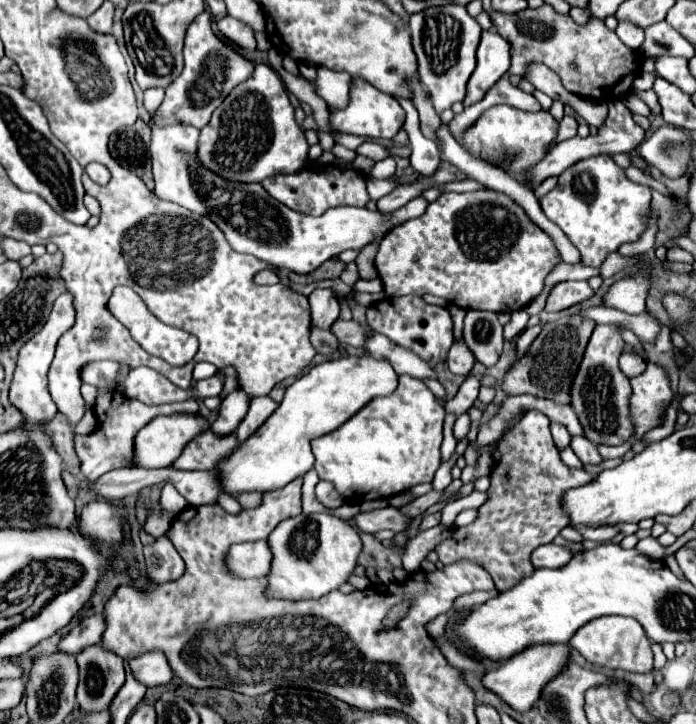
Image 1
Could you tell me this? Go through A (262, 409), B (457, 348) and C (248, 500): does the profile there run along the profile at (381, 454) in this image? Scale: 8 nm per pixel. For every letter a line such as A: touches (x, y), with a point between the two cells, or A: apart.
A: apart
B: apart
C: apart

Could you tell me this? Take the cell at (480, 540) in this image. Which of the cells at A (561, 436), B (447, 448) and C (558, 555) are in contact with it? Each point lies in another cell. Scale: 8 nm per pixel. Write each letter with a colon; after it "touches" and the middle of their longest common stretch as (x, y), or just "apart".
A: touches (552, 438)
B: apart
C: touches (533, 550)

